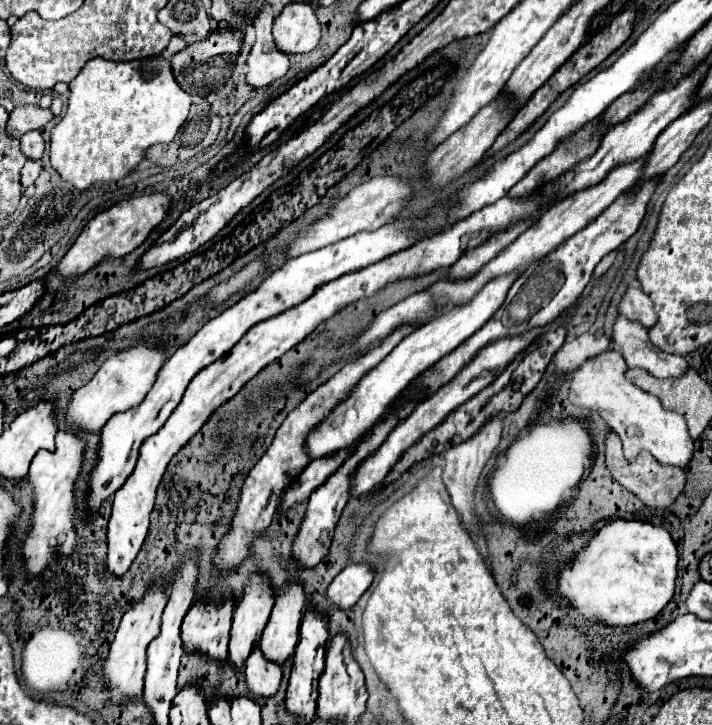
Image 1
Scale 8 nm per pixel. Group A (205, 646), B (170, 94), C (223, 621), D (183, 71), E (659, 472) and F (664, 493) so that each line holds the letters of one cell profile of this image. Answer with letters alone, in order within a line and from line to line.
A C
B
D
E F

